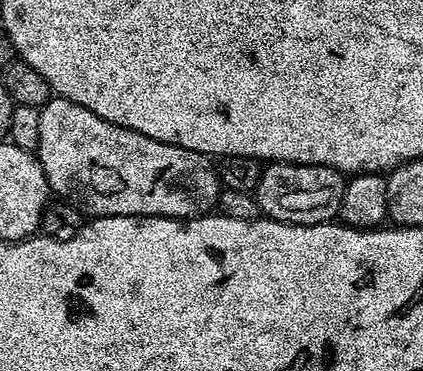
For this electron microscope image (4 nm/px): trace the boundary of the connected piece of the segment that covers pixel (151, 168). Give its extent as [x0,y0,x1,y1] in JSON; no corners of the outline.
[35,97,223,218]

